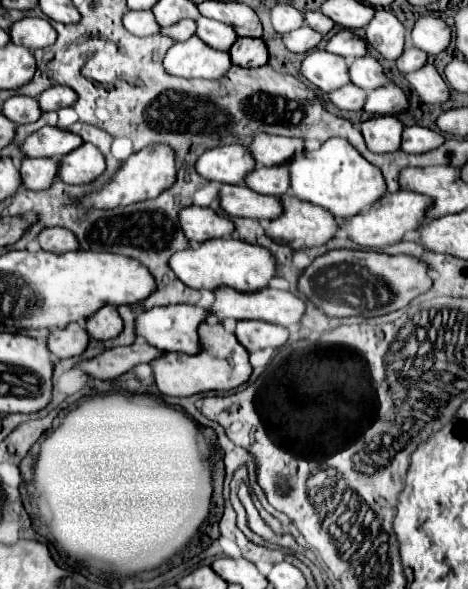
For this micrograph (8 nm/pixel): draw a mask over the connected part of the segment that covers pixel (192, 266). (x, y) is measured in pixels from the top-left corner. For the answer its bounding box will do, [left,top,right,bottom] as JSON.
[168,238,276,292]

